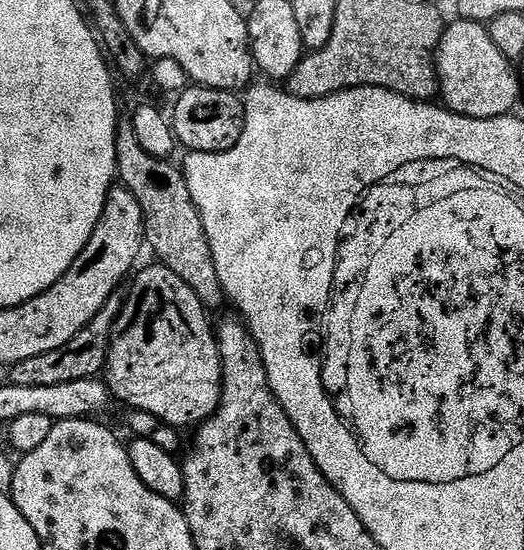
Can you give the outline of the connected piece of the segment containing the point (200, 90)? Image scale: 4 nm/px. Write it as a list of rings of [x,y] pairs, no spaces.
[[[191,85],[176,96],[171,122],[178,144],[188,151],[226,152],[238,144],[245,124],[245,106],[238,94]]]

